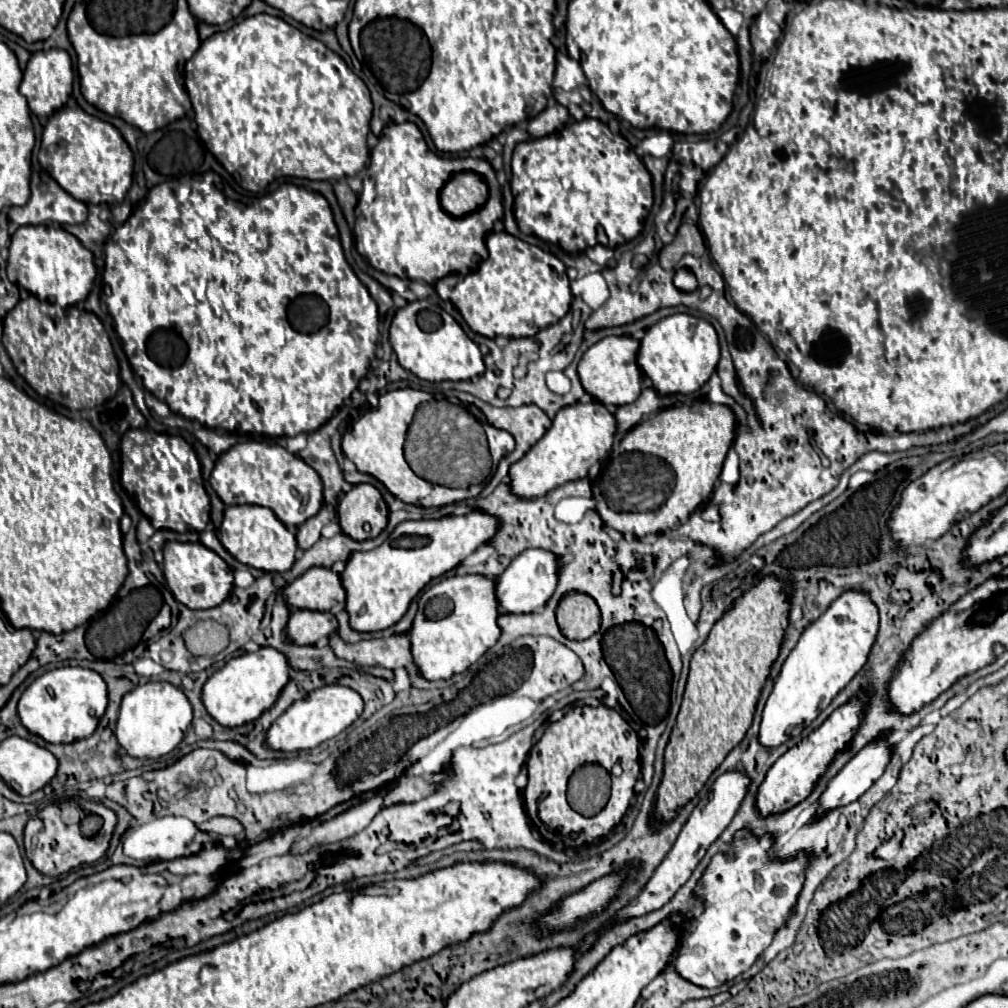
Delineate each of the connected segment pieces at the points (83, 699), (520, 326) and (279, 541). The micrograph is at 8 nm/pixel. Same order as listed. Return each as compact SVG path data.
M55 668L35 678L19 700L19 718L21 724L35 736L41 736L45 742L69 744L81 738L89 738L103 712L107 708L107 686L95 670L87 668Z
M507 232L489 234L487 236L488 257L481 262L481 268L471 274L449 274L441 278L435 288L437 294L443 300L451 300L455 308L461 312L469 328L477 334L483 334L487 338L495 336L507 336L507 338L519 338L519 336L535 336L539 330L555 324L561 320L573 300L570 280L565 274L565 264L549 252L541 248L527 244Z
M227 506L225 518L219 528L219 540L231 556L239 562L263 572L287 572L295 562L297 540L295 536L263 506Z

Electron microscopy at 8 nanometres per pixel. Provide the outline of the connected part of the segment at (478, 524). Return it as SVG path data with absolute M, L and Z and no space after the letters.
M475 510L455 518L407 520L401 522L379 548L353 552L345 570L339 574L347 594L345 610L349 614L349 626L357 632L377 632L393 626L427 582L453 570L463 558L489 542L495 530L495 518Z

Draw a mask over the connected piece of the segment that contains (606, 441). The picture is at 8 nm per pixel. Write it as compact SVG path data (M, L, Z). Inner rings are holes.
M599 402L561 408L547 434L509 468L511 494L525 500L537 500L557 486L585 478L589 468L609 454L615 430L613 414Z

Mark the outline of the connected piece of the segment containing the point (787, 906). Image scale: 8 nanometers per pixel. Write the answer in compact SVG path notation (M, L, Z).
M741 830L735 836L733 846L727 852L719 852L713 856L707 872L699 880L695 894L703 900L705 912L695 918L693 930L687 936L689 952L685 956L677 956L673 962L675 972L685 978L687 982L703 988L717 988L733 978L737 978L741 972L749 970L753 962L763 954L763 950L771 944L773 934L777 928L781 928L787 918L791 916L791 908L797 902L799 890L803 886L805 878L805 868L807 868L807 858L799 858L793 862L777 862L769 854L771 850L771 838L761 838L757 840L749 832Z

